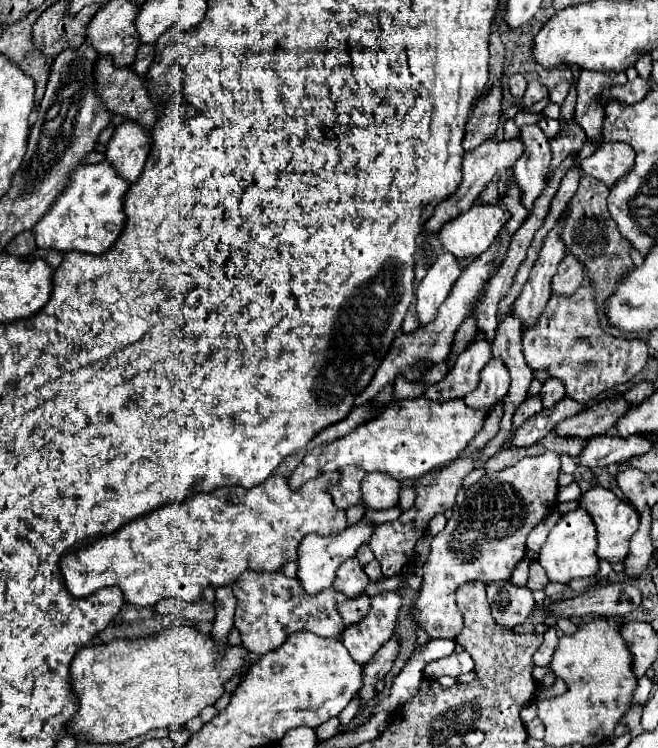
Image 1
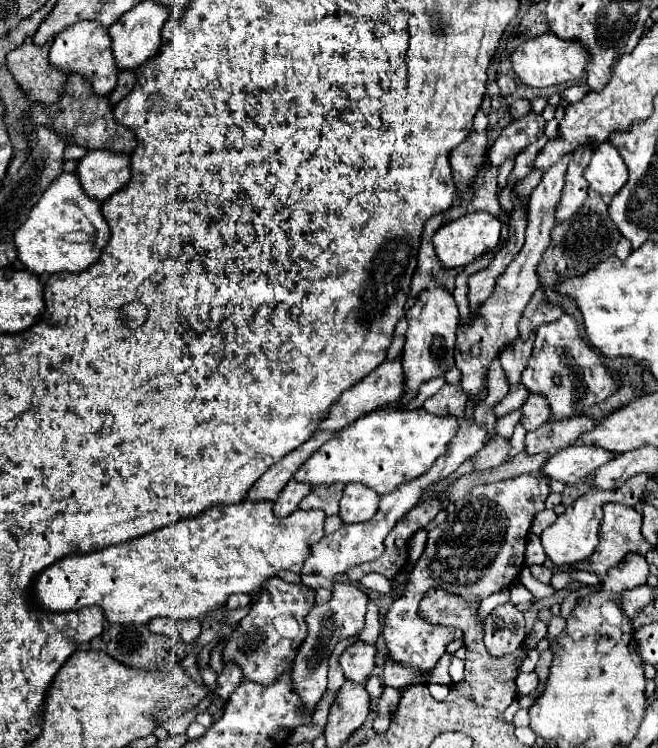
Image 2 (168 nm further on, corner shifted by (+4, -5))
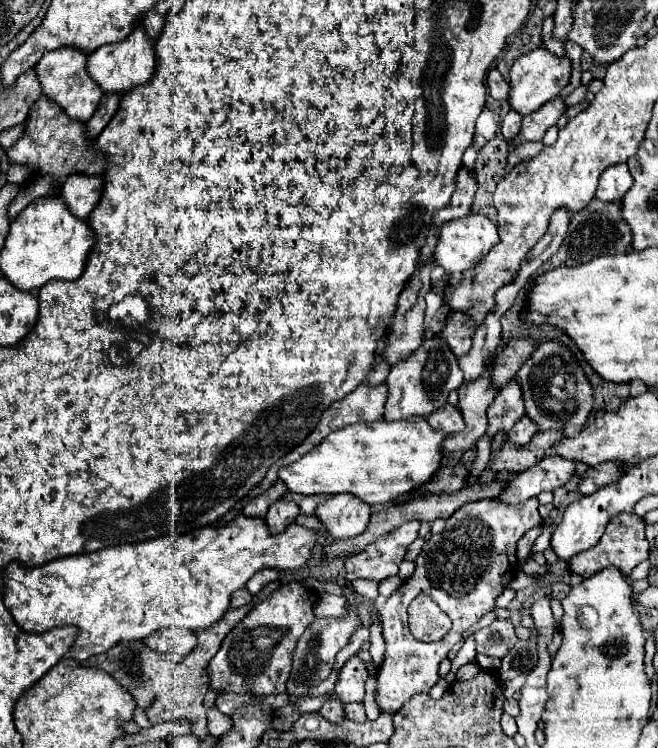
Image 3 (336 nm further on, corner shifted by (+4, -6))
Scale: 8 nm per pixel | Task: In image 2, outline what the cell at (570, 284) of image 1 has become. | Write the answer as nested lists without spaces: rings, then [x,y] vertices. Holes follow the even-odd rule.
[[[539,285],[539,289],[533,293],[529,305],[525,307],[525,311],[521,315],[521,321],[519,321],[521,339],[527,339],[531,333],[535,333],[535,329],[539,325],[557,321],[561,315],[563,315],[563,309],[551,305],[545,297],[545,287]]]

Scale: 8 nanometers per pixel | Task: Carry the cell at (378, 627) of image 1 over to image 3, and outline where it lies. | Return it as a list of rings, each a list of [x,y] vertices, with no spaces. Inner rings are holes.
[[[351,656],[343,666],[339,680],[335,682],[335,694],[341,702],[363,702],[365,680],[367,680],[365,662],[359,656]]]

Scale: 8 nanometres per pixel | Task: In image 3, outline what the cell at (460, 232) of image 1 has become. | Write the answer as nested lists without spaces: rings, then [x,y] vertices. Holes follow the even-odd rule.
[[[469,214],[461,220],[449,220],[441,226],[439,244],[435,248],[435,262],[439,266],[443,266],[445,272],[451,276],[461,274],[461,272],[473,268],[473,264],[477,264],[477,260],[483,260],[489,254],[489,250],[497,244],[497,240],[499,240],[497,226],[481,214]]]

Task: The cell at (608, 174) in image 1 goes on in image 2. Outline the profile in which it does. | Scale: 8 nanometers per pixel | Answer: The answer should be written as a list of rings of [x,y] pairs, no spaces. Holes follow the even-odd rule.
[[[603,143],[587,165],[585,179],[599,195],[613,197],[627,183],[627,165],[613,145]]]

